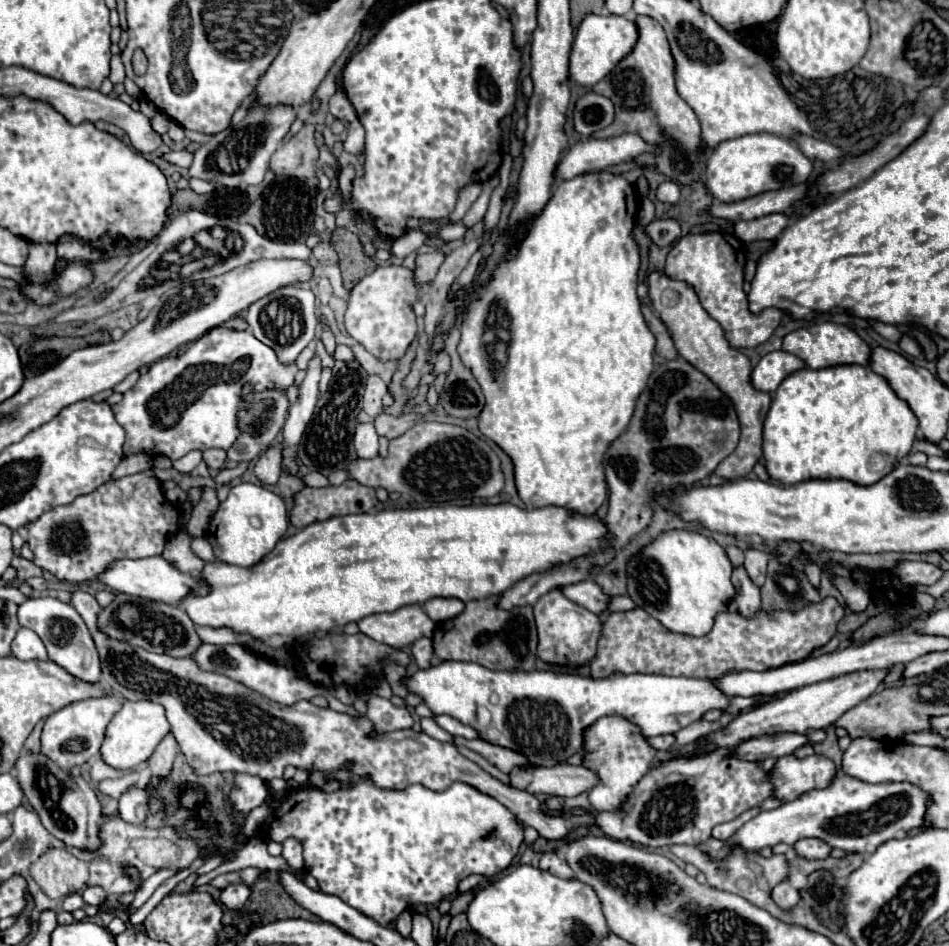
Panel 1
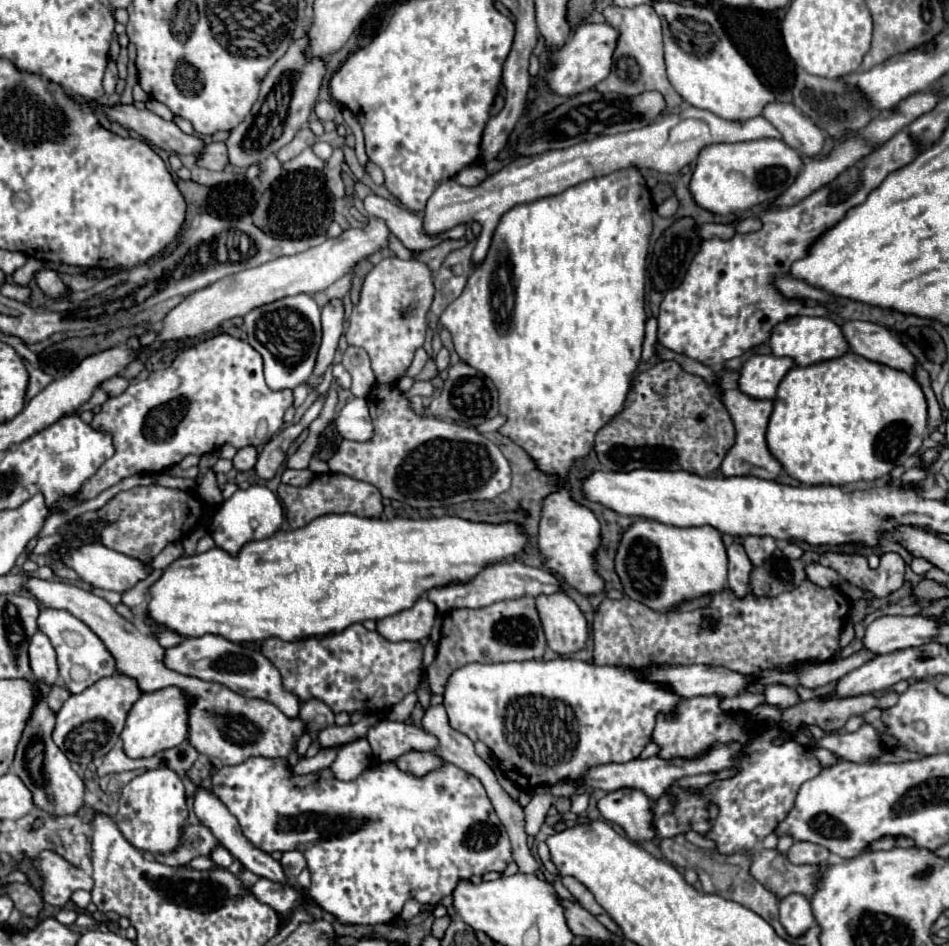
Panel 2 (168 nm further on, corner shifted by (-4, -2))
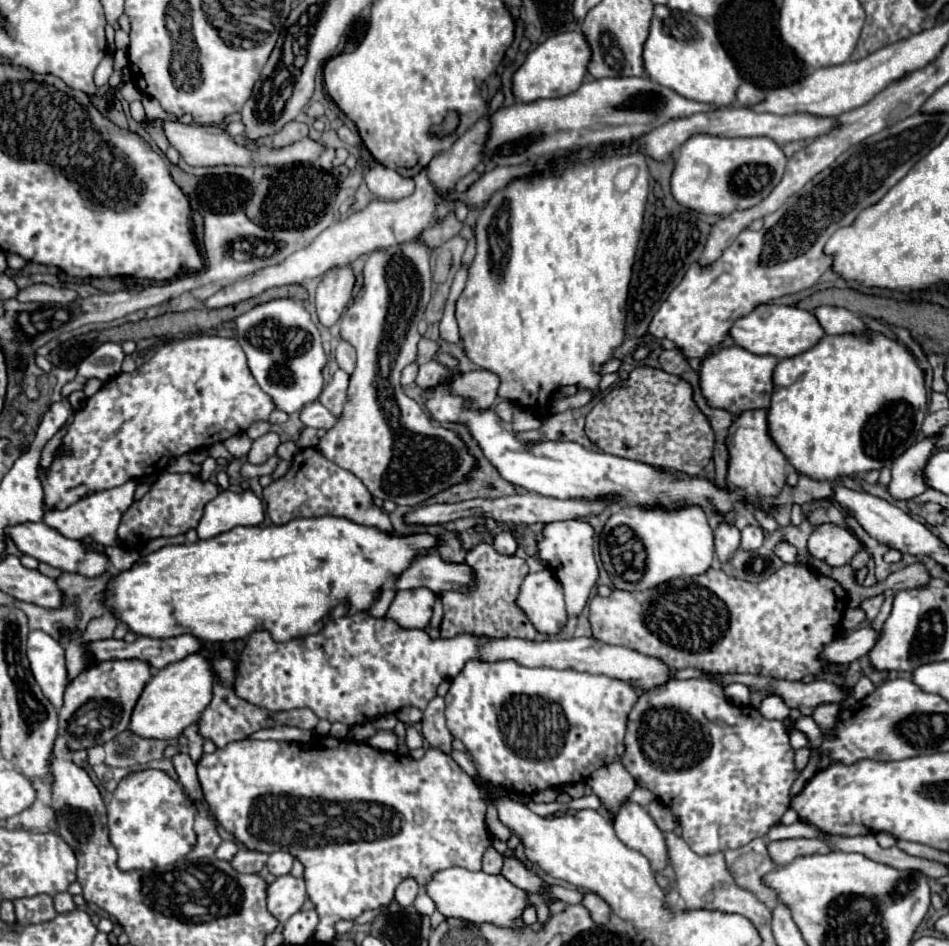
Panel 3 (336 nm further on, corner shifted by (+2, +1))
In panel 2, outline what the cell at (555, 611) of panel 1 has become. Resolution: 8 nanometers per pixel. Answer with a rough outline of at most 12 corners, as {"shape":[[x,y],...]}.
{"shape":[[541,594],[535,606],[551,650],[585,646],[587,620],[565,594]]}

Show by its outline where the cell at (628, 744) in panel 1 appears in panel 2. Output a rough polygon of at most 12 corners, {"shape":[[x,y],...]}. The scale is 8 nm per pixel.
{"shape":[[615,790],[599,800],[603,818],[637,844],[655,842],[643,792]]}

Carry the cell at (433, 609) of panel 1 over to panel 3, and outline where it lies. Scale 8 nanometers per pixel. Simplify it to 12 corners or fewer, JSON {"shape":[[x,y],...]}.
{"shape":[[439,553],[417,555],[397,589],[469,593],[475,569]]}

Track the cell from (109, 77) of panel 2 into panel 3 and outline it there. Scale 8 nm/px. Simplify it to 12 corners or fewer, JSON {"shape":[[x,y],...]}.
{"shape":[[105,55],[95,71],[95,85],[107,85],[113,73],[113,55]]}

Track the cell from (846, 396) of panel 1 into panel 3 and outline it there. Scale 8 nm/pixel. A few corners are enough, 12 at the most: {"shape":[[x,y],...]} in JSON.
{"shape":[[881,333],[777,363],[797,473],[869,473],[917,441],[923,371]]}

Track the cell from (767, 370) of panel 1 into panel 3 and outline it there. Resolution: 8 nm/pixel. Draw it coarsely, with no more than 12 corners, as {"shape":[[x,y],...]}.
{"shape":[[725,347],[703,359],[711,407],[767,409],[777,357]]}

